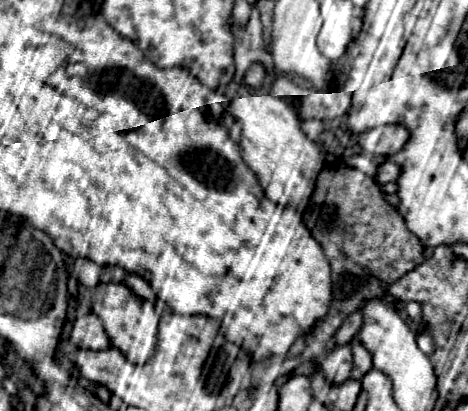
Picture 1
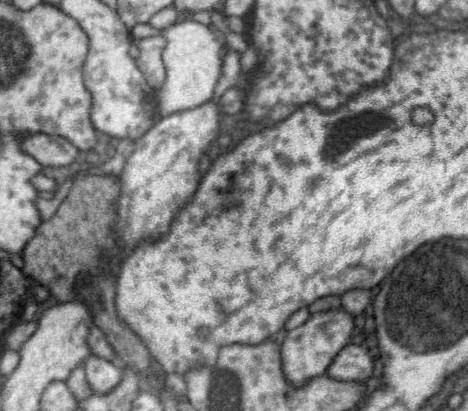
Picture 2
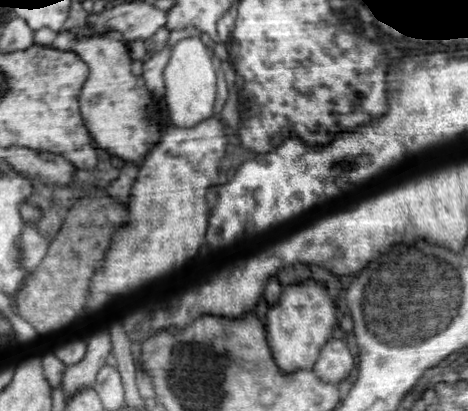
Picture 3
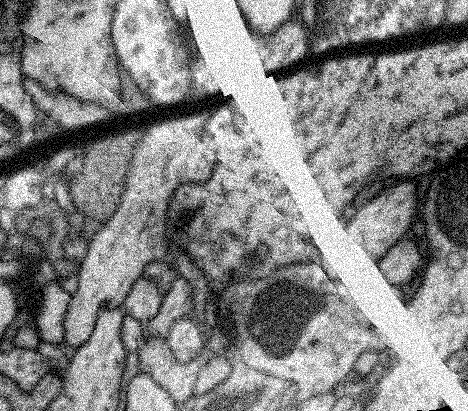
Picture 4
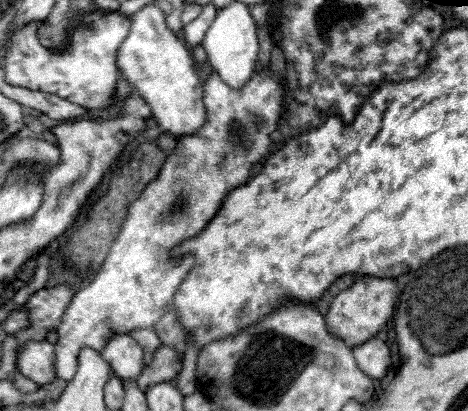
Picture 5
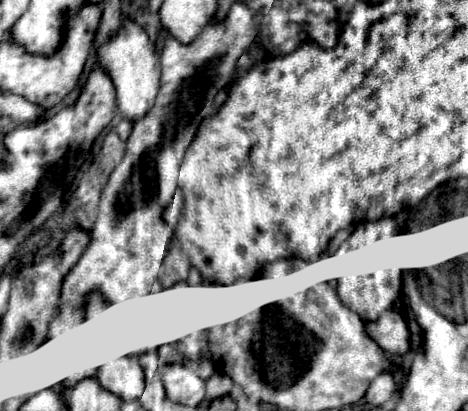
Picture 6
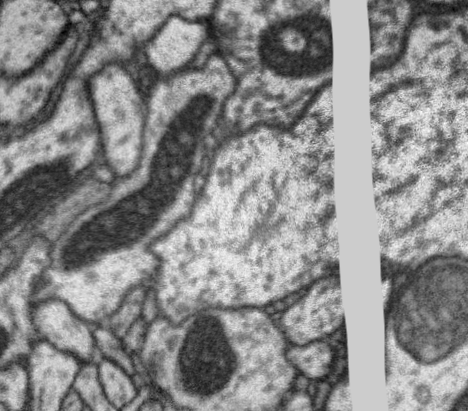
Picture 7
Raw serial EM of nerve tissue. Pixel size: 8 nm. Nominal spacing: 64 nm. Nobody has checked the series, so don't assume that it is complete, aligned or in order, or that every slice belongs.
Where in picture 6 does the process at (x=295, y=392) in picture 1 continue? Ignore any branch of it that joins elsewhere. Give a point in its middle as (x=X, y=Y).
(x=181, y=385)

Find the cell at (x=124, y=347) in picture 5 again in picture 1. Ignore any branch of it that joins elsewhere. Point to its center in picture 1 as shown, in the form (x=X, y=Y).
(x=337, y=365)

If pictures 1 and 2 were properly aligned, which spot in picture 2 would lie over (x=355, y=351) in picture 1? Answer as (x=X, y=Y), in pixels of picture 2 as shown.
(x=85, y=367)

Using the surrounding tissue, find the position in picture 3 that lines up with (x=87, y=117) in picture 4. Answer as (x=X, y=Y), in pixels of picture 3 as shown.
(x=32, y=158)

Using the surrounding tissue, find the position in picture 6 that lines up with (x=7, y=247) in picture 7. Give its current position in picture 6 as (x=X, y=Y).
(x=52, y=222)

